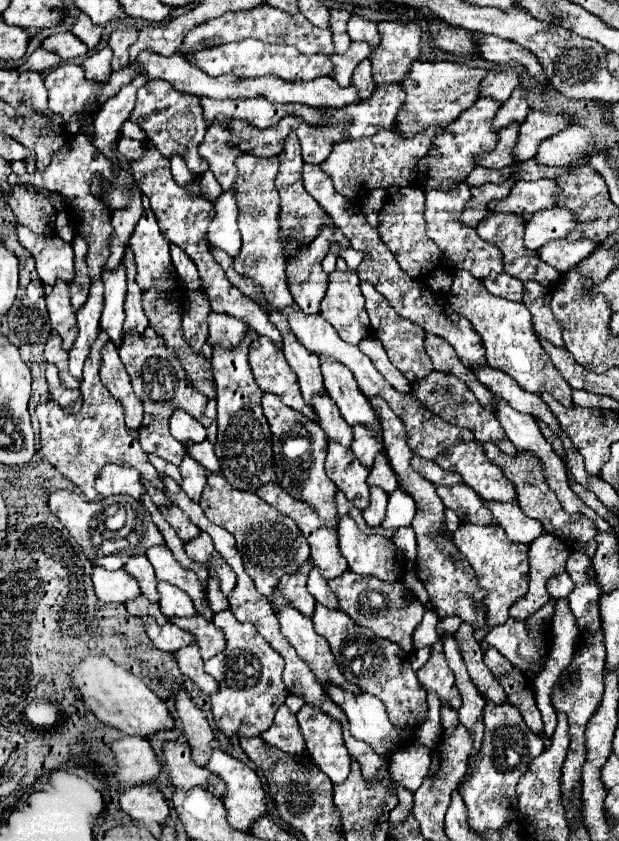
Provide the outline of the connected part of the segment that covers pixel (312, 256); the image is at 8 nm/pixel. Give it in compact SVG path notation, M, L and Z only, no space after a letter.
M327 228L327 232L321 232L321 236L311 242L311 246L303 248L297 260L287 260L287 286L295 304L305 308L303 314L319 312L329 280L329 274L323 272L321 262L329 254L329 246L333 242L339 242L341 248L349 248L349 240L339 230Z

